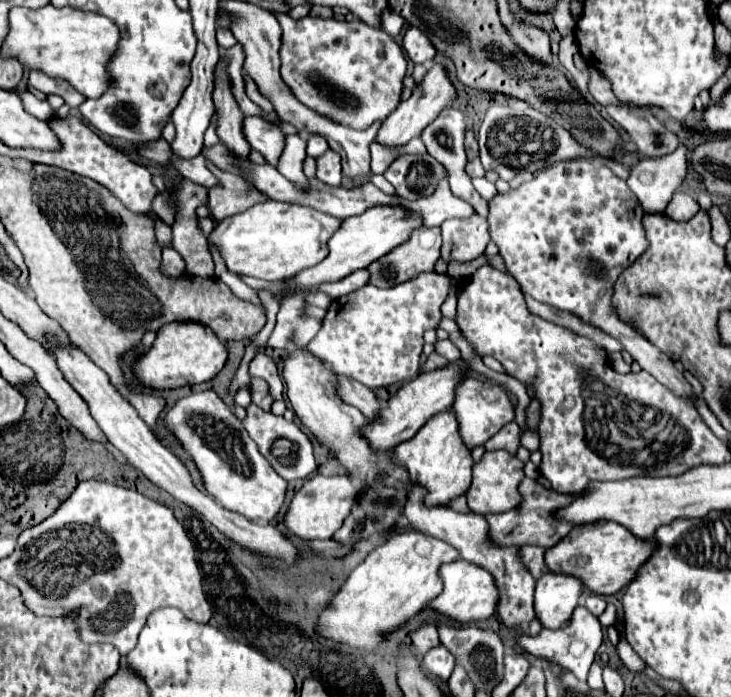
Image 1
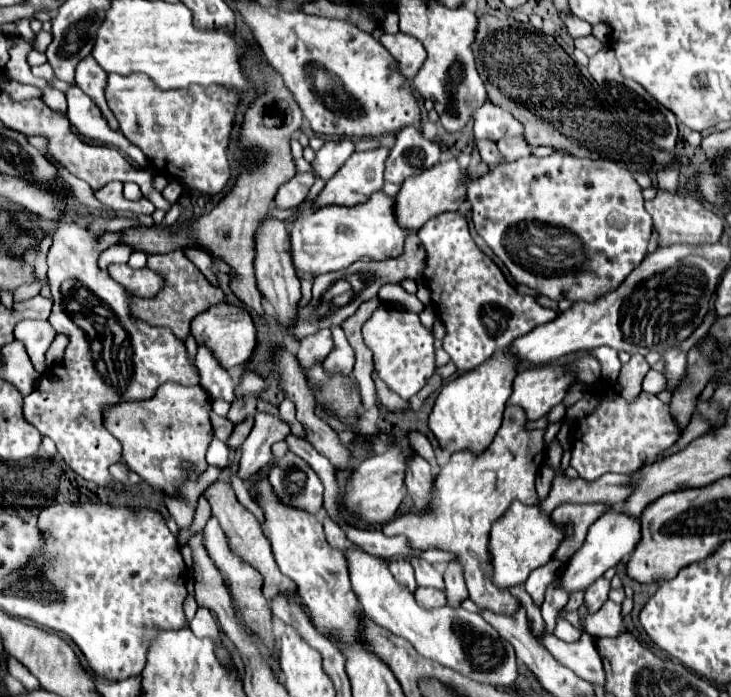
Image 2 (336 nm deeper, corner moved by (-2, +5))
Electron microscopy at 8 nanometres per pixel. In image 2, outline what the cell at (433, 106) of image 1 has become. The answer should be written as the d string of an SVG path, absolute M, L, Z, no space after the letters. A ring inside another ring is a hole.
M387 147L355 153L343 165L343 169L339 169L339 173L327 181L323 191L317 195L313 209L327 205L359 205L367 201L385 183L383 169L387 153Z

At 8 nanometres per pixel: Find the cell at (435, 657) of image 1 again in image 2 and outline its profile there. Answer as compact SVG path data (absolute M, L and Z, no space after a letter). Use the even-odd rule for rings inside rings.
M417 587L417 589L415 589L415 599L417 599L423 607L427 607L427 609L431 609L431 607L435 607L435 605L445 605L445 603L447 603L445 593L439 591L439 589L431 589L431 587Z

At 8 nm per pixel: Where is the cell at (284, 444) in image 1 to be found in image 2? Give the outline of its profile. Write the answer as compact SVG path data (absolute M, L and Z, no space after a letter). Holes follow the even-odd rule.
M293 453L273 461L275 469L269 473L269 483L277 499L287 507L319 515L323 509L323 483L315 471Z

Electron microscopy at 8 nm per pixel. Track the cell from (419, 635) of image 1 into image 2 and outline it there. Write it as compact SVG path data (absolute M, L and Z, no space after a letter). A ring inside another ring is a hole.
M393 559L393 561L389 563L389 571L391 571L391 575L393 575L401 585L405 585L407 589L411 589L411 591L417 589L413 569L411 569L411 565L409 565L407 561L401 561L401 559L397 561L397 559Z

